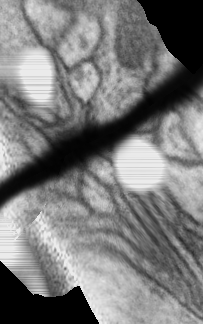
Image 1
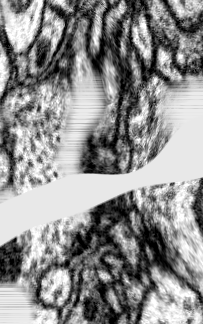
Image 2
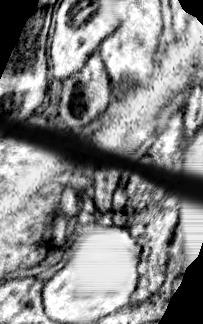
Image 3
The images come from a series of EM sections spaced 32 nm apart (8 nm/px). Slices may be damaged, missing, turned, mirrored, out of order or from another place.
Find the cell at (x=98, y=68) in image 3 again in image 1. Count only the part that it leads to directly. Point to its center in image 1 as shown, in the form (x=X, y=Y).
(x=171, y=141)

